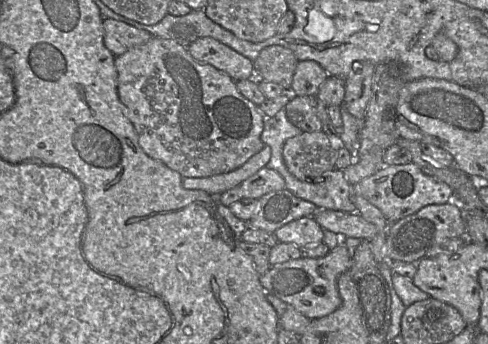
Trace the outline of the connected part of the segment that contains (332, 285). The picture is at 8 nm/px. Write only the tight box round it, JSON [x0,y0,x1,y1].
[260,245,353,319]

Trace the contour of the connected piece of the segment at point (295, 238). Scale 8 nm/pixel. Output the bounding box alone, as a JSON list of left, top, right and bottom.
[273,217,324,248]

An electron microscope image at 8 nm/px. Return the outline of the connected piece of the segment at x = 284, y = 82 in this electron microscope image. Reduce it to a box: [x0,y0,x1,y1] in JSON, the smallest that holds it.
[254,46,298,90]

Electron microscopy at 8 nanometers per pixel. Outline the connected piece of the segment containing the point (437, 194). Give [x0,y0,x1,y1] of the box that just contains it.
[353,163,454,222]

